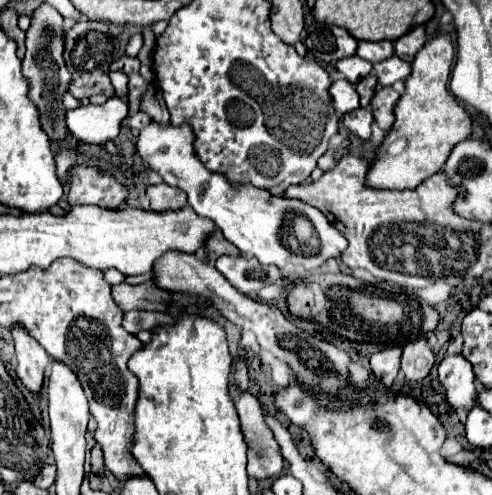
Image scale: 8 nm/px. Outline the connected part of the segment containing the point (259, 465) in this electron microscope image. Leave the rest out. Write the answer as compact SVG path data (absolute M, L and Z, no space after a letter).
M230 381L230 395L234 397L236 411L240 415L240 421L244 423L242 433L248 443L250 477L264 479L266 473L268 473L268 477L276 477L276 473L280 473L284 467L284 459L280 453L280 445L274 439L274 433L270 431L270 427L264 421L264 415L262 415L262 409L260 409L256 397L252 397L250 391L240 393L234 387L234 381Z

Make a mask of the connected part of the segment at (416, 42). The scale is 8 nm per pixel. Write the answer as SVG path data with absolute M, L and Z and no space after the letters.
M416 27L410 33L406 33L404 37L400 37L400 39L394 41L396 55L400 59L412 63L414 57L416 57L416 53L422 49L424 43L426 43L426 31L424 31L424 27Z

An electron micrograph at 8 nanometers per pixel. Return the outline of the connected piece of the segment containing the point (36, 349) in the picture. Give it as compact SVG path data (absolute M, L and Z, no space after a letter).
M12 329L12 335L14 335L16 359L18 359L16 375L22 381L22 385L28 391L32 391L34 397L38 397L40 389L42 389L42 383L44 383L44 369L50 363L50 357L22 329Z

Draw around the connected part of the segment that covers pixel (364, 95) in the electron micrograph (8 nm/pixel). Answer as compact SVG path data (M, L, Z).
M368 75L364 81L360 81L360 85L356 85L356 89L358 89L358 93L360 93L360 105L362 105L362 107L368 107L370 99L374 97L376 87L378 87L378 81L376 81L374 75Z

